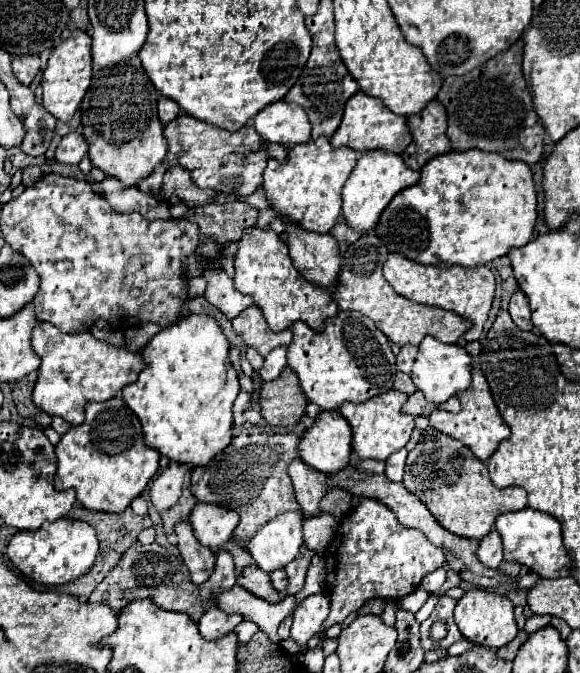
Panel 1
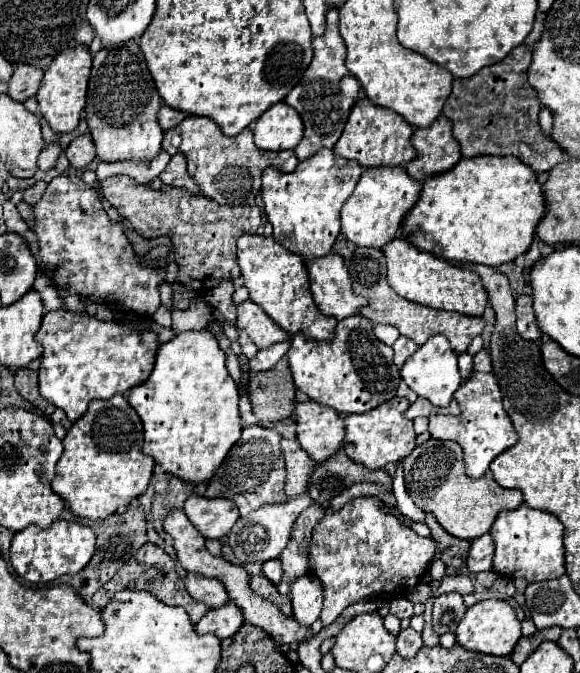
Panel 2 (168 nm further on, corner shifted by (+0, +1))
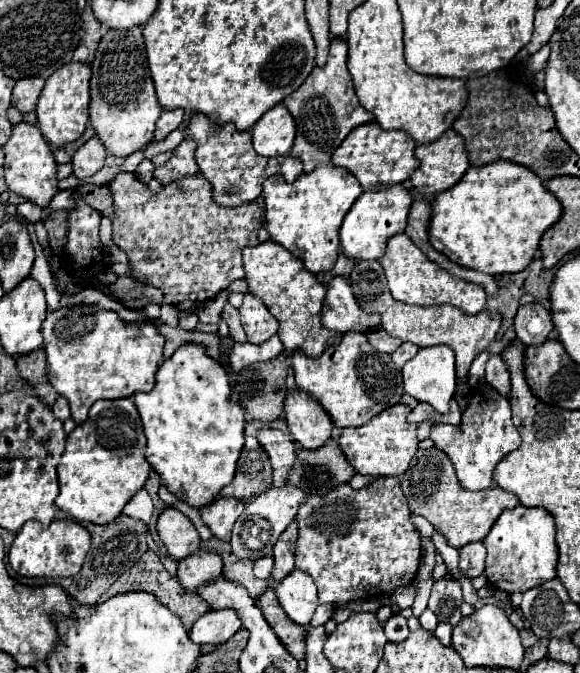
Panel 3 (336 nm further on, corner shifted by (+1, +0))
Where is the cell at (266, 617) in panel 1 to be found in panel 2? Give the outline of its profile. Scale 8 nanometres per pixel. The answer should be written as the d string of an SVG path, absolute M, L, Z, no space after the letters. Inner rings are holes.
M187 574L185 588L195 600L199 600L203 604L209 604L209 608L219 608L219 606L229 602L225 586L217 580L213 580L213 578L207 578L207 576Z

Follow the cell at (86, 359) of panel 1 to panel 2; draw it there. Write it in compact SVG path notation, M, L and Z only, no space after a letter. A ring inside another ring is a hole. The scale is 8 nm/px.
M71 310L47 312L35 340L43 346L39 392L61 408L71 422L87 412L87 404L93 398L109 400L143 384L155 366L155 354L161 346L151 330L131 330L125 324L97 320L87 312L75 314Z

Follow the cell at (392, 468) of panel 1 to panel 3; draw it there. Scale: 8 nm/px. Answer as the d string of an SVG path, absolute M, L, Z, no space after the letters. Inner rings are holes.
M434 531L432 535L432 543L436 545L436 551L444 557L444 563L448 569L452 569L454 577L460 577L460 571L458 571L458 551L454 547L448 545L448 541L442 537L440 531Z

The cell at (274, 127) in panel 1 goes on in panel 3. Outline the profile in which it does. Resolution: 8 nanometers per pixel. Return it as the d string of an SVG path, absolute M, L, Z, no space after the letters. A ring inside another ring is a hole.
M276 105L268 113L264 113L264 117L260 117L260 121L256 121L250 131L256 153L264 157L276 157L286 155L292 149L296 123L288 109L284 109L284 105Z

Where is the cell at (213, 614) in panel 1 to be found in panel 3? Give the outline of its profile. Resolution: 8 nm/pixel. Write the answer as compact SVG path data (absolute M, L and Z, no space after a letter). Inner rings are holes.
M210 609L204 613L192 627L190 639L198 645L220 645L226 643L238 629L242 627L240 617L236 615L234 609Z

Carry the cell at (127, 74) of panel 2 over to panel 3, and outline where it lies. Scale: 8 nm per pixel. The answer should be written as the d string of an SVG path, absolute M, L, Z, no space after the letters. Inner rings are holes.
M112 29L100 39L92 61L90 97L90 121L108 153L128 157L154 141L154 125L162 107L150 77L142 29L130 29L128 33L116 33Z

